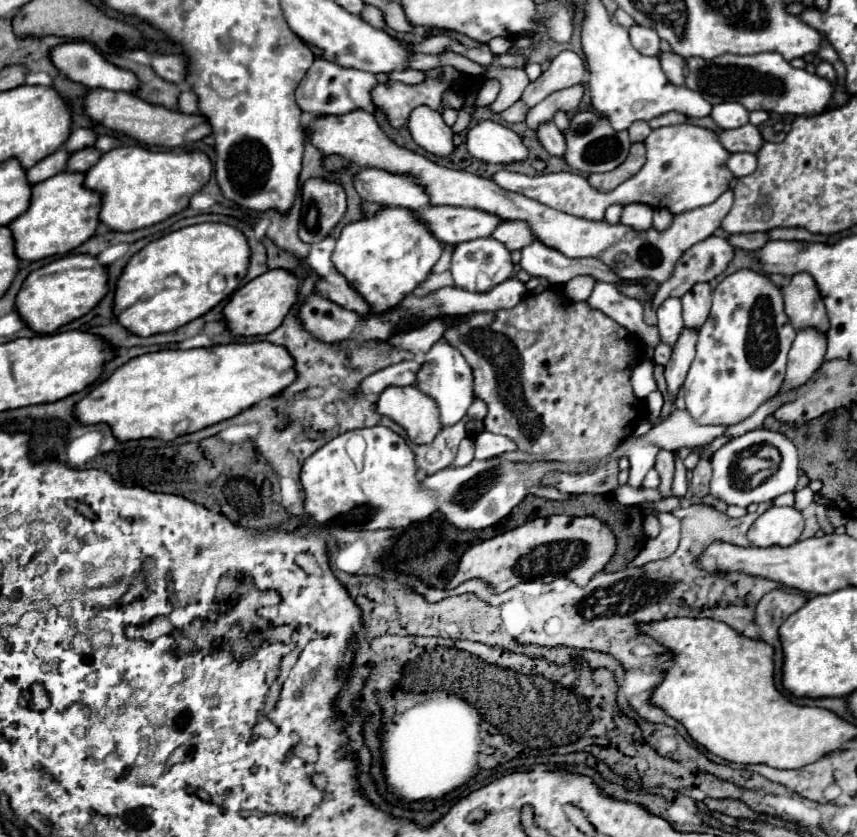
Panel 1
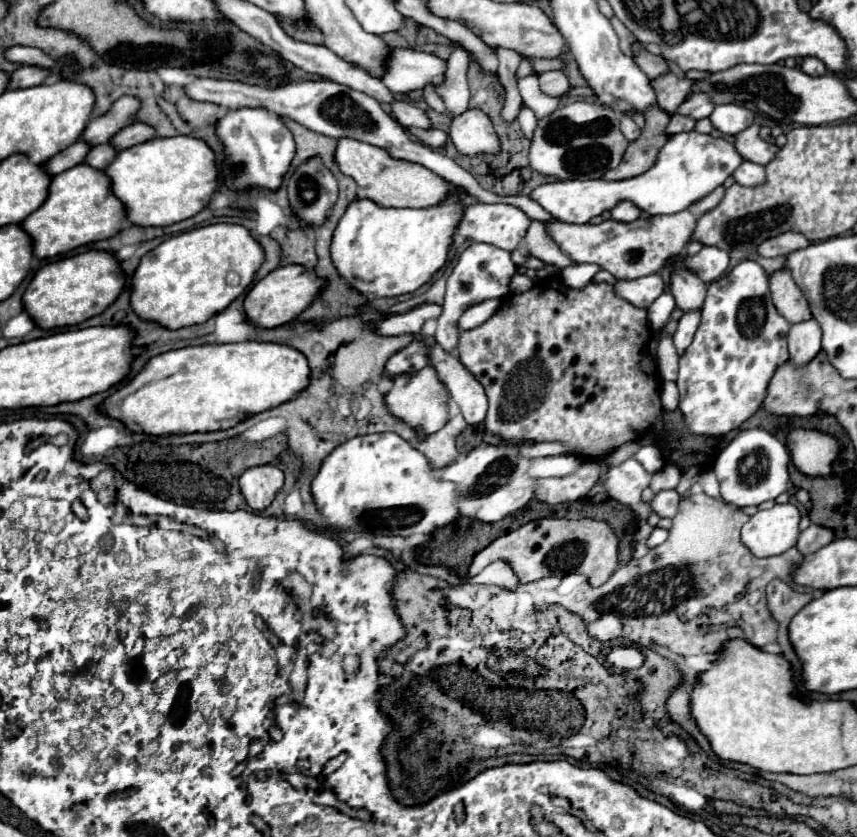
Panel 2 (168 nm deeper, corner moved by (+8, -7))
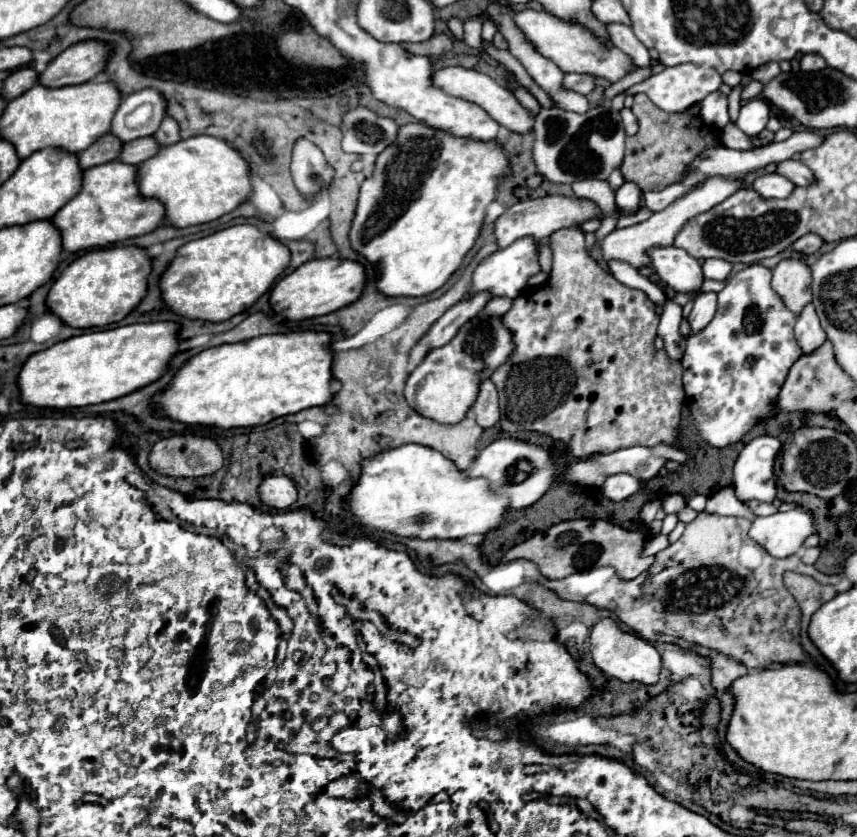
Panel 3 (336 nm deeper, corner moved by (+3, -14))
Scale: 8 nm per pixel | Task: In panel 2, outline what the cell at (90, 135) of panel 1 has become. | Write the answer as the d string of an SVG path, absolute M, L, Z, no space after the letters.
M125 95L115 101L115 105L101 117L89 119L81 141L95 147L99 143L107 143L119 129L131 125L135 121L135 113L139 109L139 101L131 95Z

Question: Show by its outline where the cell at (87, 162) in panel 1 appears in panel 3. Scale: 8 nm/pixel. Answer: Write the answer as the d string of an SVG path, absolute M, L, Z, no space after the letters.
M146 136L146 138L136 138L128 144L124 144L124 150L120 154L120 160L126 162L126 164L142 164L146 162L148 158L152 158L154 154L158 154L162 146L158 144L158 140L154 136Z

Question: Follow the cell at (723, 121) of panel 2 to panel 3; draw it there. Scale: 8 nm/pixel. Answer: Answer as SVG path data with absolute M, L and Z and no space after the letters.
M754 98L754 100L748 100L740 108L740 116L736 120L736 126L748 136L756 136L766 128L768 118L770 118L768 102L762 98Z

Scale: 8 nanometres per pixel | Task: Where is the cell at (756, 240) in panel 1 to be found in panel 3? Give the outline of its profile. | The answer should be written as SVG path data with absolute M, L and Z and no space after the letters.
M806 234L800 240L796 240L792 244L792 248L798 250L798 252L802 252L802 254L814 254L814 252L818 252L818 248L822 244L824 244L824 240L818 234Z

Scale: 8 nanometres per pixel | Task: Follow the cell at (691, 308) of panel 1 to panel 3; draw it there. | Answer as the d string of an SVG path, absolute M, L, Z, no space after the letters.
M656 246L646 252L652 260L654 272L676 292L698 290L704 282L702 266L686 250L676 246Z

